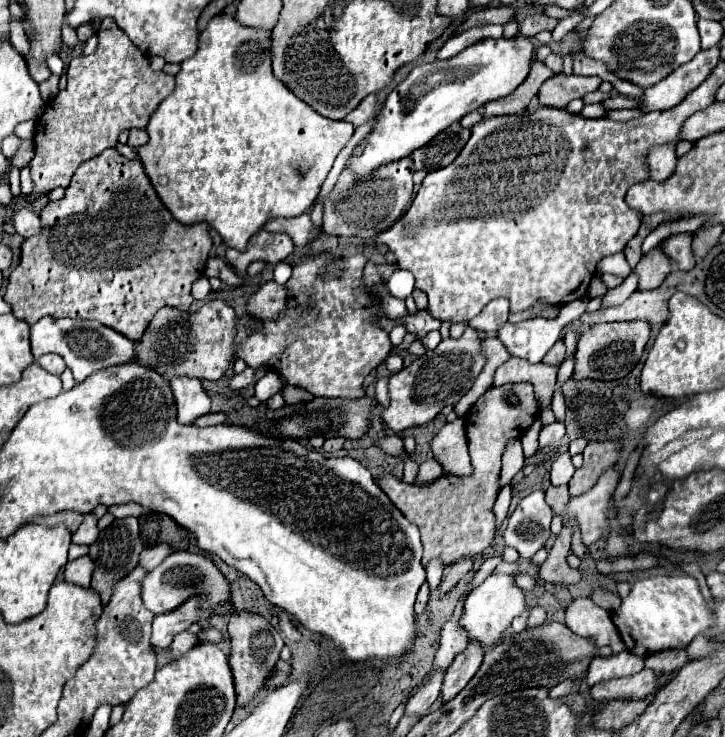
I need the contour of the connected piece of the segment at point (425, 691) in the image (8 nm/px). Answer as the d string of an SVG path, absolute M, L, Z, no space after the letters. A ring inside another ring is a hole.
M433 670L423 684L409 696L405 714L427 714L427 708L437 700L441 694L441 684L443 684L443 670Z

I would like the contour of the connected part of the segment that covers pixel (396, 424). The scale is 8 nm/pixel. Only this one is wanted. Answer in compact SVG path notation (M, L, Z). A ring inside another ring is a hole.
M469 328L469 332L463 332L459 340L447 338L441 340L439 348L433 352L425 352L423 356L415 358L409 366L405 366L401 372L393 374L389 378L389 406L381 408L381 420L387 424L387 428L395 434L411 428L431 422L447 404L455 406L459 398L463 396L463 390L467 392L473 386L473 380L481 372L485 358L479 352L479 334L477 330ZM449 354L451 354L451 374L449 374Z

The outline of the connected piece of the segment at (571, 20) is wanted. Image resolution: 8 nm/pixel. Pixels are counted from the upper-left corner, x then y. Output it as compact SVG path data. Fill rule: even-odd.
M575 14L575 16L569 16L569 18L563 18L563 20L559 20L559 24L557 24L557 28L553 30L553 40L555 42L559 42L567 32L571 32L581 20L583 20L585 16L583 14Z

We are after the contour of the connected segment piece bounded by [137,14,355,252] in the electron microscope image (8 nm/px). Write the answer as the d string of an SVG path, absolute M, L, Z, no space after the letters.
M219 14L215 16L207 28L199 34L199 48L195 52L195 56L191 56L189 60L181 62L181 72L175 76L177 86L173 90L173 94L169 94L159 106L157 110L151 114L149 124L147 124L147 132L149 132L149 142L143 144L141 148L137 148L137 154L145 166L145 172L151 178L151 184L155 186L157 194L161 196L161 200L165 202L165 206L169 208L169 212L175 216L175 220L179 220L181 224L199 224L199 222L207 222L211 228L215 228L219 232L219 236L223 238L223 242L229 248L235 250L245 250L249 238L257 232L263 230L263 226L273 220L273 218L295 218L305 214L307 210L311 210L321 184L325 182L337 154L345 148L345 144L349 142L349 138L353 136L353 124L345 122L345 120L329 120L325 116L321 116L319 112L315 112L311 106L307 106L303 100L299 100L293 92L287 90L287 86L283 82L279 82L273 72L271 72L271 36L263 30L255 30L255 28L247 28L237 24L237 20L233 20L231 16Z

